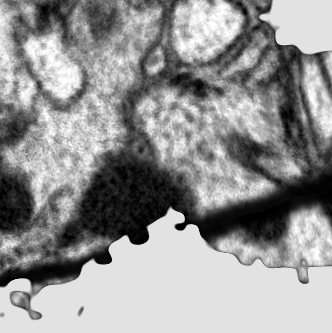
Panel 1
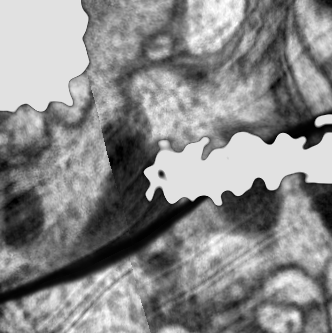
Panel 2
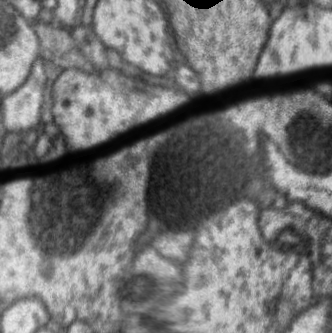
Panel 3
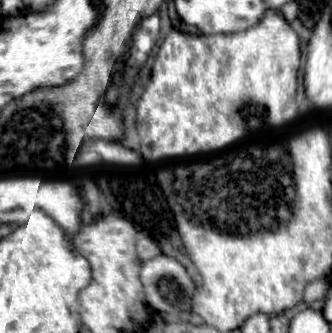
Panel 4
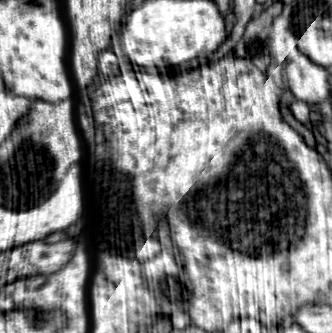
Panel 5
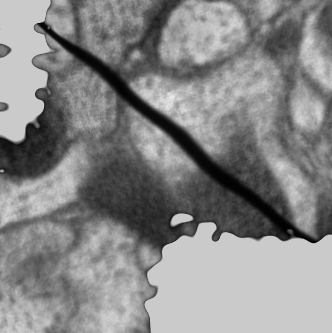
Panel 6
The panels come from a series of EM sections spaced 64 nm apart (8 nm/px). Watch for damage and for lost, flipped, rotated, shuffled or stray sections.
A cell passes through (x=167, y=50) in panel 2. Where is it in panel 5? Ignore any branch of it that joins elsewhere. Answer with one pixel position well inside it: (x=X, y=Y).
(x=109, y=64)

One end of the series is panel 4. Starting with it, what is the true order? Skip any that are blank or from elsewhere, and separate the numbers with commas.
4, 6, 5, 3, 2, 1

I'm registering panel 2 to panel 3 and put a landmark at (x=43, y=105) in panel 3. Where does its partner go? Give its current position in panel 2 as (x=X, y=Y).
(x=293, y=89)

